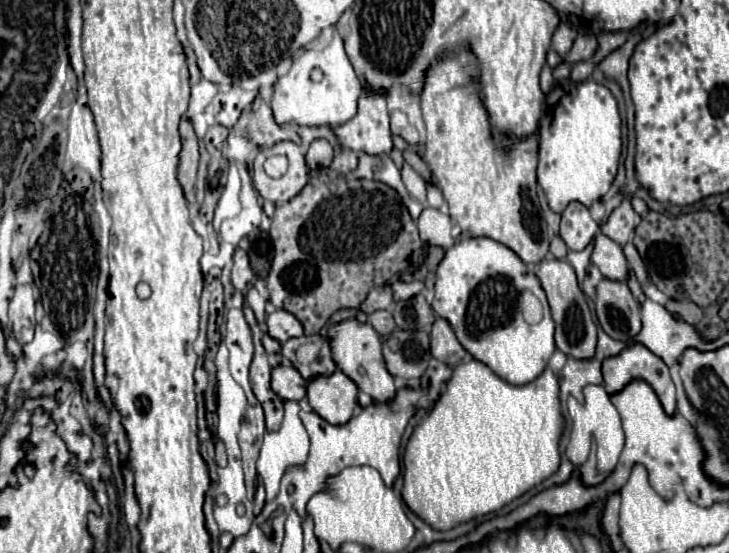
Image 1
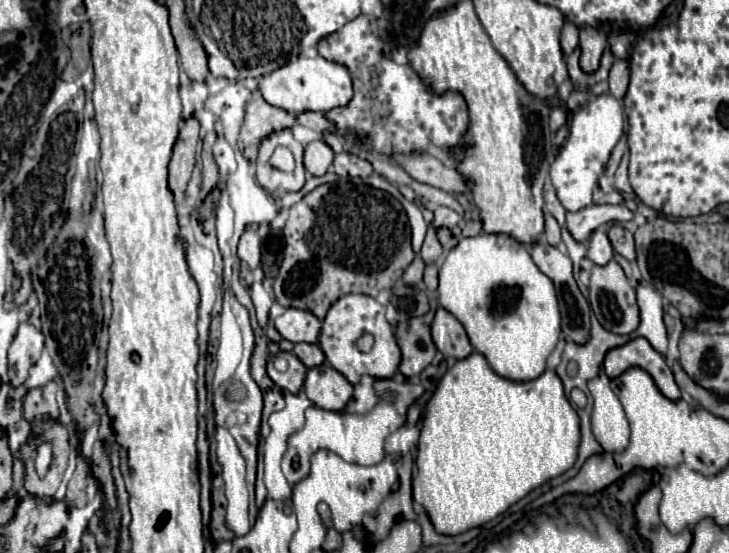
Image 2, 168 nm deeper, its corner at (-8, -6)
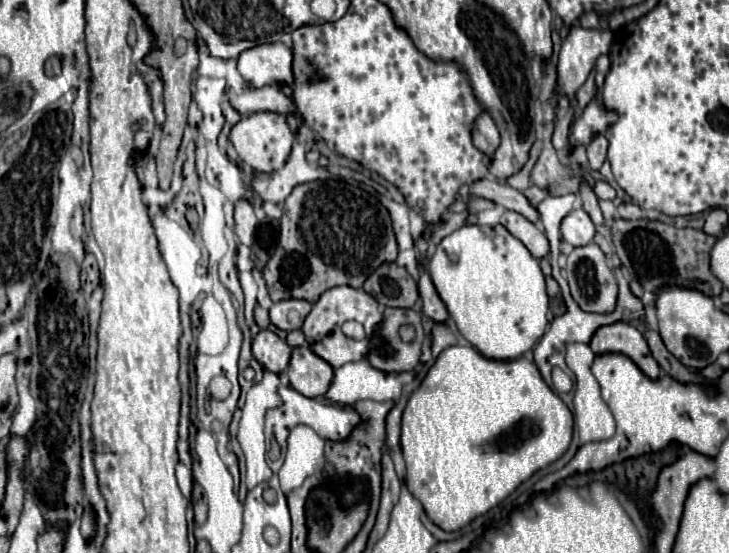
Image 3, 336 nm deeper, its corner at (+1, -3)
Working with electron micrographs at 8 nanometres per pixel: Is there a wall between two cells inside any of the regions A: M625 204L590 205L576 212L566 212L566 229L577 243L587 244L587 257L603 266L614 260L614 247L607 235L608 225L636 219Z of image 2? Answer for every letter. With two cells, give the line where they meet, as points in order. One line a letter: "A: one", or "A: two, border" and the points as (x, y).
A: two, border (607, 226), (600, 226), (590, 236), (588, 244)

